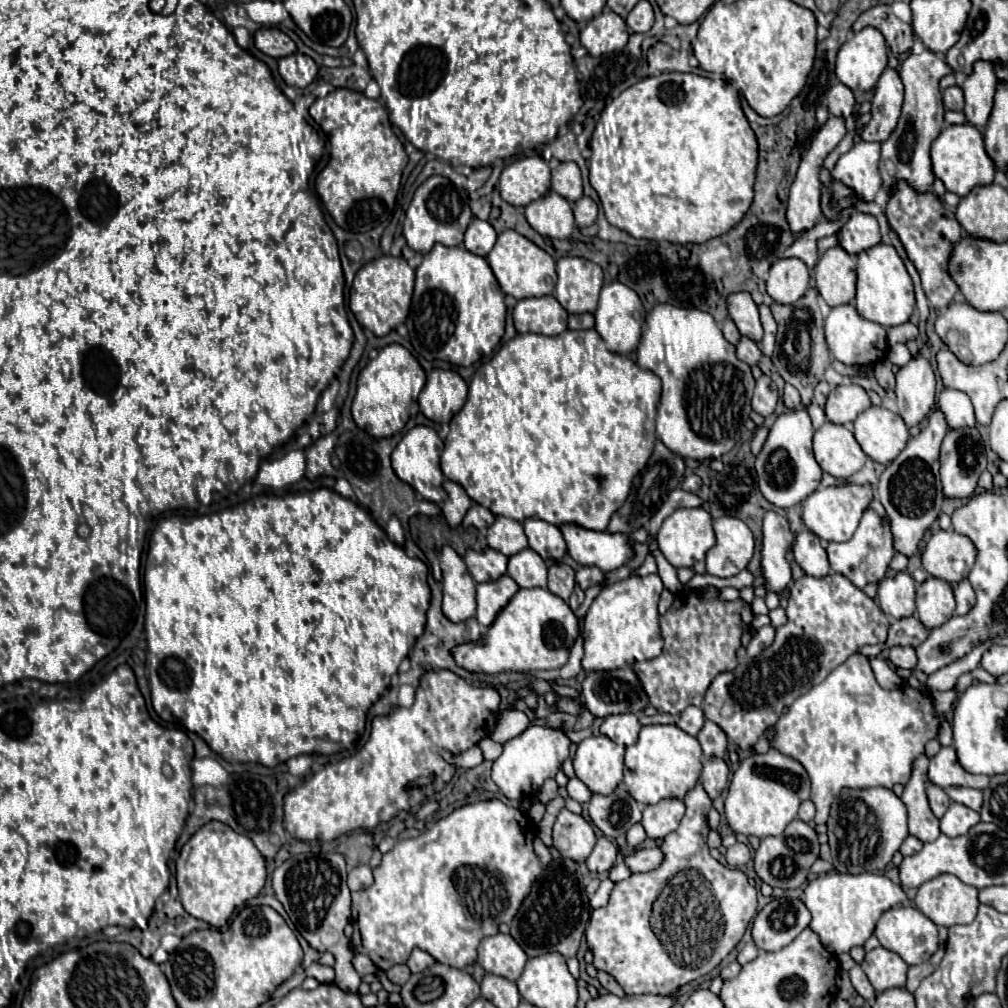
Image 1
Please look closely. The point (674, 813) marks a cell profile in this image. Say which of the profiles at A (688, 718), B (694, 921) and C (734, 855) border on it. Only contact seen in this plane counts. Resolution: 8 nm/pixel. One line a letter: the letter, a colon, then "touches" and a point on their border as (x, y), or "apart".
A: apart
B: touches (678, 823)
C: apart

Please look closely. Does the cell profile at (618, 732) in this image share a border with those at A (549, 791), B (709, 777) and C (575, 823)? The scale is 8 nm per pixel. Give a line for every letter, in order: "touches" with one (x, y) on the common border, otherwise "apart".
A: apart
B: apart
C: apart

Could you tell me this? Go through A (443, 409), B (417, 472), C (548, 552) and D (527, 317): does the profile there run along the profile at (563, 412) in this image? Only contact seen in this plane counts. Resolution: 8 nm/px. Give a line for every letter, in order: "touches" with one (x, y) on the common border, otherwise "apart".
A: touches (462, 405)
B: touches (440, 459)
C: touches (542, 520)
D: touches (543, 334)

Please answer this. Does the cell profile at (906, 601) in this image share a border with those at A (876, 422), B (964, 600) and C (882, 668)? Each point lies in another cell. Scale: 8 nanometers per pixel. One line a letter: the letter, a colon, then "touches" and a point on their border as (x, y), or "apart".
A: apart
B: apart
C: apart

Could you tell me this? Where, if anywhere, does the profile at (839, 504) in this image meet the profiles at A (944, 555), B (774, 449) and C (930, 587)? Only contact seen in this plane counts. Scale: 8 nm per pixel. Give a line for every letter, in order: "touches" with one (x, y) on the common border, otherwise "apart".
A: apart
B: touches (808, 495)
C: apart

